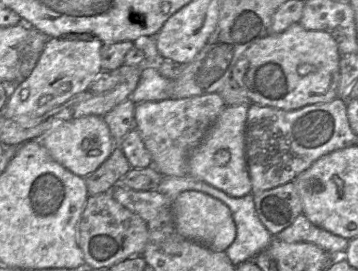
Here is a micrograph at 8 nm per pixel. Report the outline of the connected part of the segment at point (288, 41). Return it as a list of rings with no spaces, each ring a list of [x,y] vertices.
[[[294,23],[281,33],[270,34],[253,43],[235,64],[231,77],[247,92],[252,104],[296,110],[311,104],[327,103],[337,98],[339,62],[337,43],[329,33],[308,30],[300,23]]]

